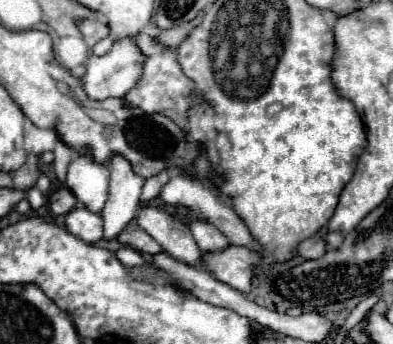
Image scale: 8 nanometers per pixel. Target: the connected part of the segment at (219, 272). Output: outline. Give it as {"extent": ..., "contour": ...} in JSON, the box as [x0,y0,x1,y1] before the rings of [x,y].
{"extent":[202,245,260,293],"contour":[[[228,245],[216,253],[202,253],[204,269],[218,281],[248,293],[254,279],[254,265],[260,261],[260,255],[252,249]]]}

